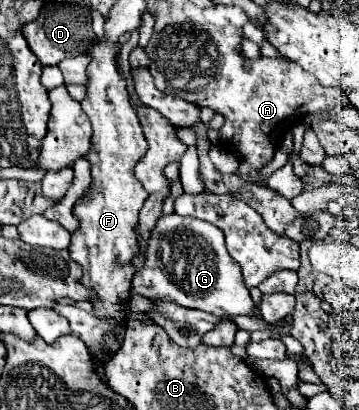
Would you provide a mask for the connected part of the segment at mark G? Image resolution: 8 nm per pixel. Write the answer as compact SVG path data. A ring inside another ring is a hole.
M176 213L162 215L150 231L144 267L136 271L132 289L148 299L170 297L182 307L200 309L216 317L256 315L256 305L244 285L242 269L228 255L222 241L222 231L202 219L182 217Z

